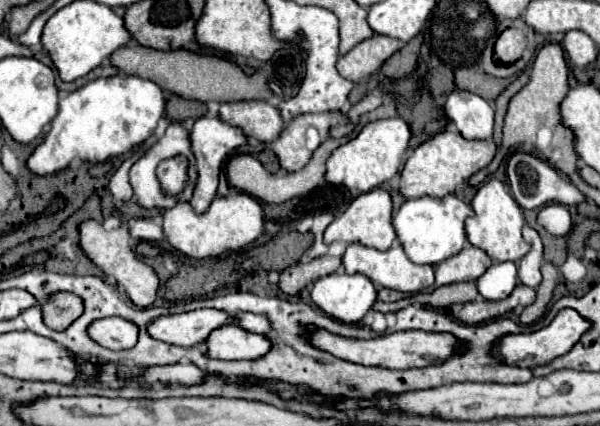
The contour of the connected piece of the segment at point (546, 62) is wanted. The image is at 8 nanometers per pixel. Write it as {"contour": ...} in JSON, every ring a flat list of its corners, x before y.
{"contour":[[551,43,551,45,541,47,541,51,537,53,535,63,533,63,533,73,531,73,529,83,509,103,509,111,507,111,505,127,503,127,503,145,501,145,501,151,497,153,497,157,493,159,493,163,489,167,477,171,471,177,471,181,469,181,471,185,481,185,487,179,489,173,497,171,499,163,503,161,503,157,507,155,507,151,513,145,535,143,535,135,539,133,541,127,549,127,553,133,557,133,557,131,563,129,563,123,561,123,561,101,565,99,565,95,569,91,567,79,569,79,569,67,567,67,567,61,565,61,565,55,563,55,561,45]]}

